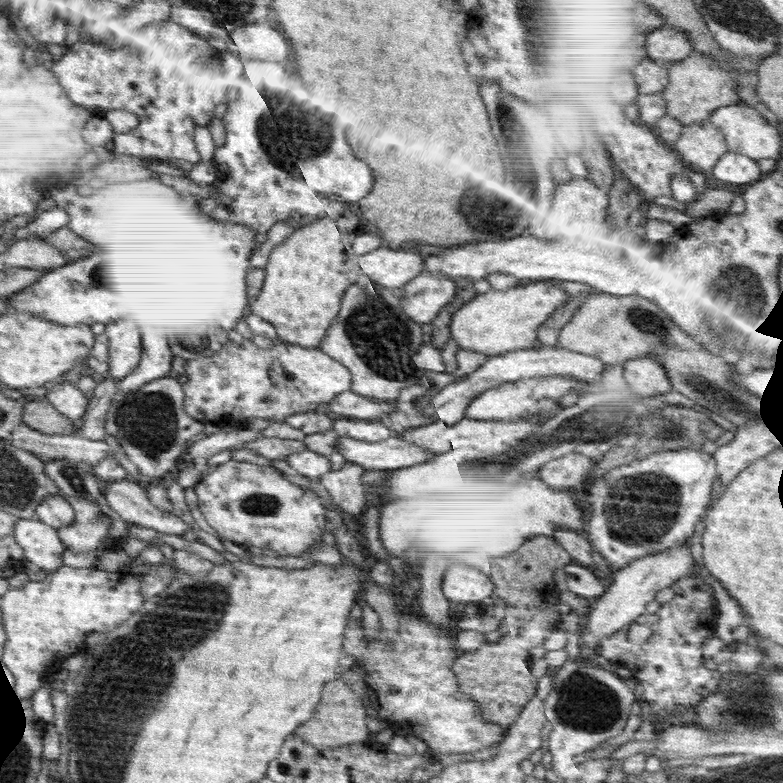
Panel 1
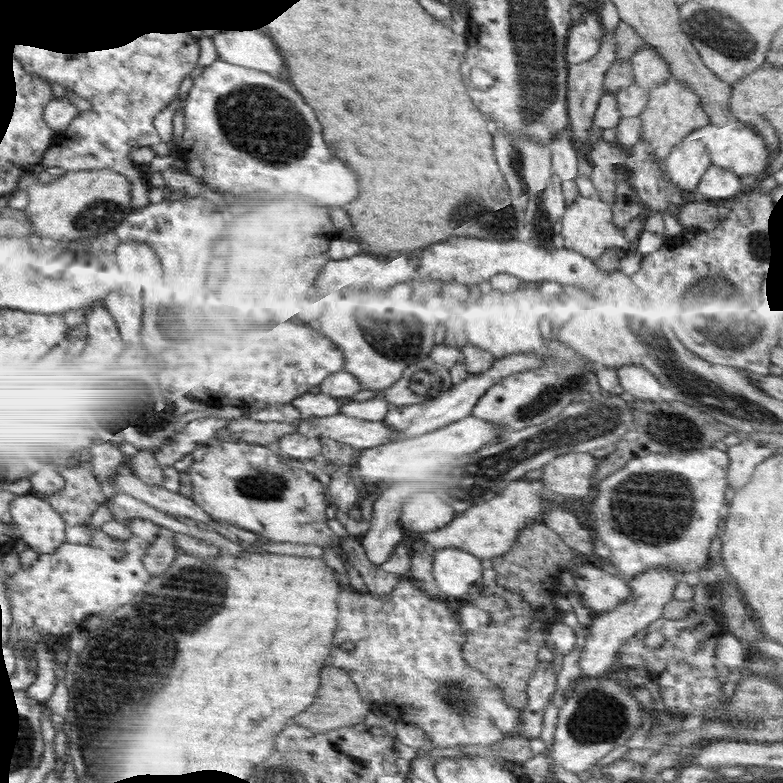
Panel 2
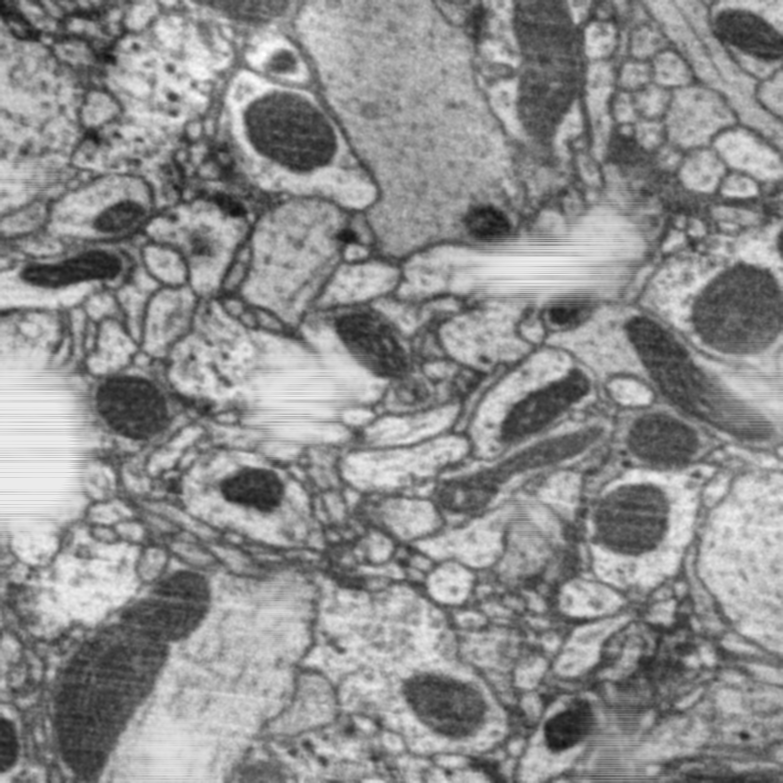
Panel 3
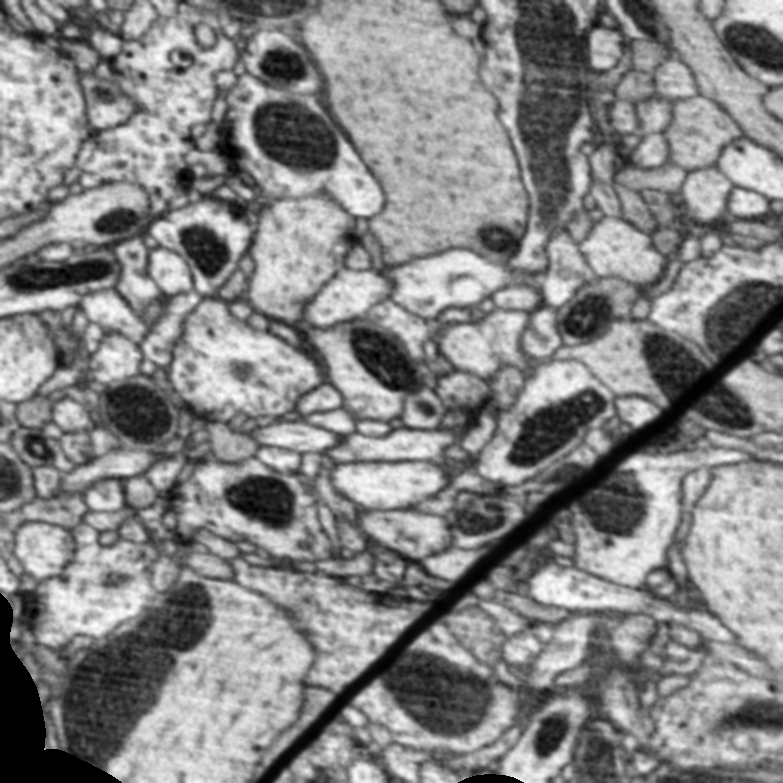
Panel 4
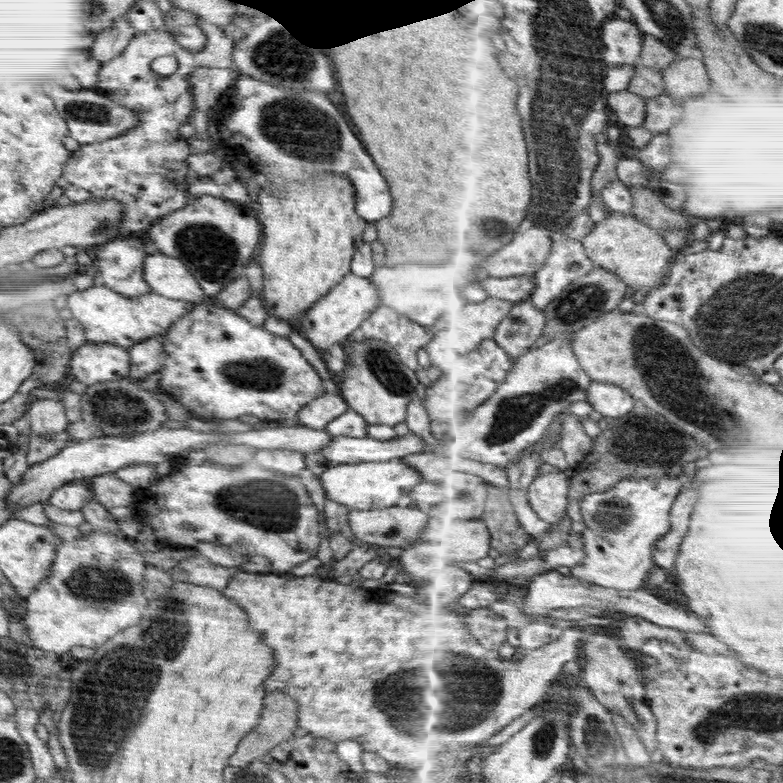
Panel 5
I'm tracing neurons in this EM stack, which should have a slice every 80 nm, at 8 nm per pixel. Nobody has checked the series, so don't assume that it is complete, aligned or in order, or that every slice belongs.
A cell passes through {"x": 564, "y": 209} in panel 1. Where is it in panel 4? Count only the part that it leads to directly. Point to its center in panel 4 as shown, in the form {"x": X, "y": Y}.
{"x": 616, "y": 248}

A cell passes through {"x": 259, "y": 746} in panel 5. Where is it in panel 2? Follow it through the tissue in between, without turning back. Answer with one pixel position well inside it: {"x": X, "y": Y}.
{"x": 338, "y": 704}

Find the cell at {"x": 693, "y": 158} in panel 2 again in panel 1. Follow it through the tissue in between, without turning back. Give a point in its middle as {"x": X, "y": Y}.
{"x": 700, "y": 147}

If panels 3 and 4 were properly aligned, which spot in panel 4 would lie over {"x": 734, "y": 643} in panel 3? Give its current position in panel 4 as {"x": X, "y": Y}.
{"x": 729, "y": 638}

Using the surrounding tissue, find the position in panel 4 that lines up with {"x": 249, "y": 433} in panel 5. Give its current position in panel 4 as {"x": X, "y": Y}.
{"x": 241, "y": 430}

